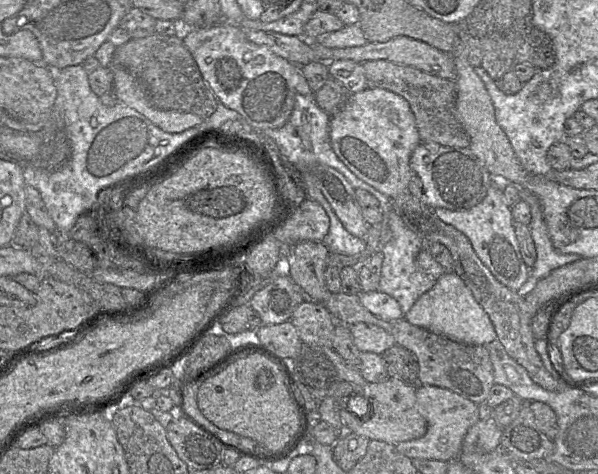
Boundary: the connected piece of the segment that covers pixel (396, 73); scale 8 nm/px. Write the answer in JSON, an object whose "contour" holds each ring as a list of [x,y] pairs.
{"contour":[[[385,60],[367,61],[362,64],[367,88],[382,88],[406,99],[415,117],[421,142],[454,148],[469,148],[470,138],[466,133],[456,109],[456,84],[409,66]]]}

